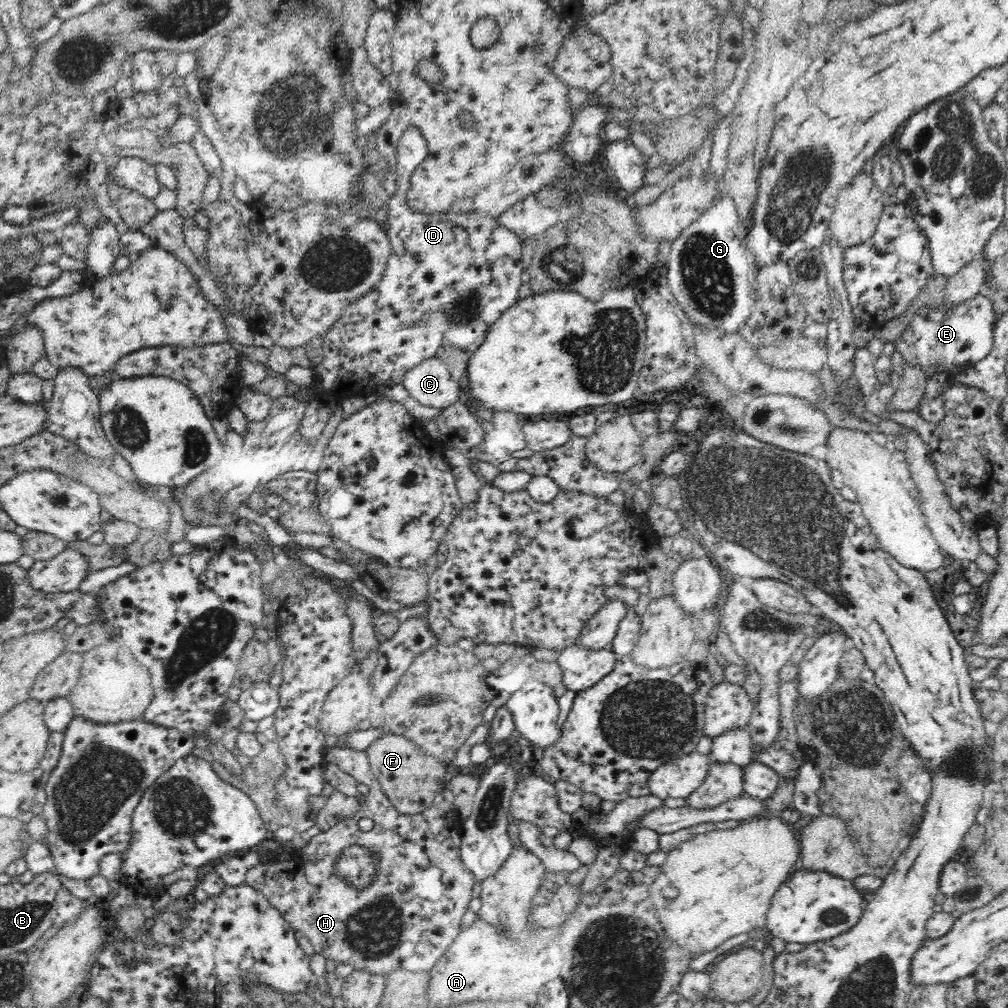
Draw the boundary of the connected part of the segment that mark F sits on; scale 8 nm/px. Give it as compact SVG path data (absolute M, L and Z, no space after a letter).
M386 732L374 739L365 749L375 778L380 782L382 791L390 799L393 808L404 815L420 813L426 804L433 800L448 786L448 781L461 774L463 770L456 762L441 762L424 752L417 744L402 735Z

